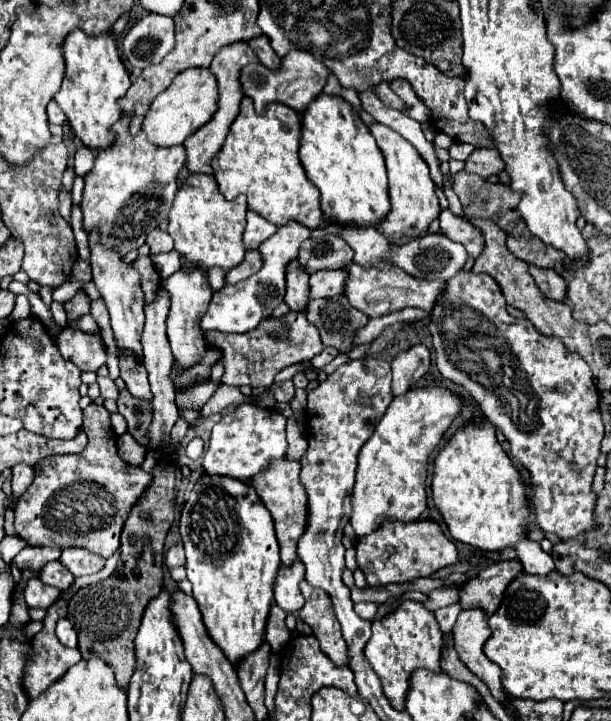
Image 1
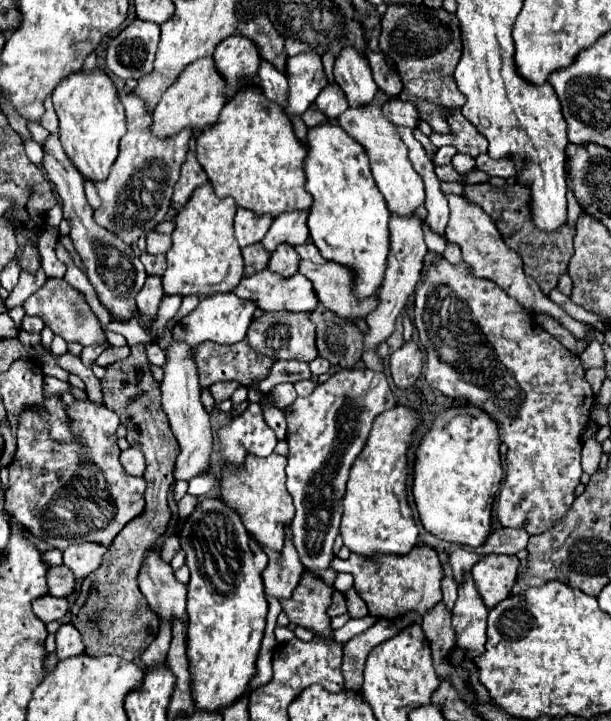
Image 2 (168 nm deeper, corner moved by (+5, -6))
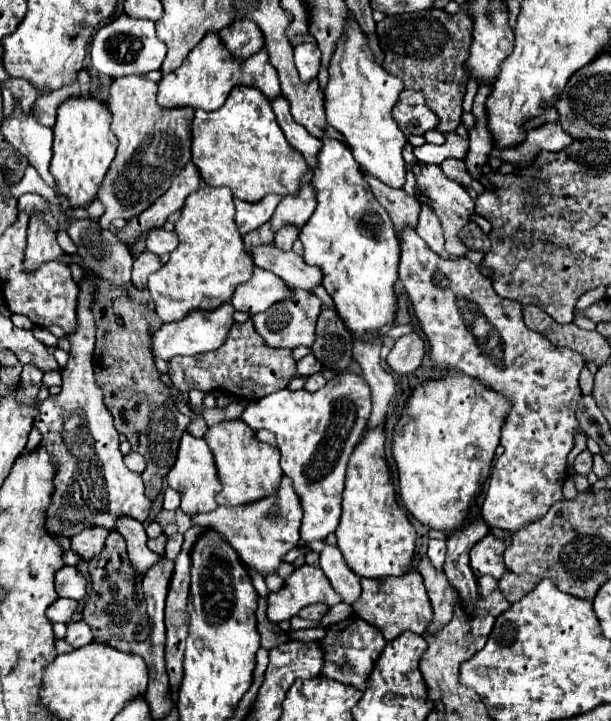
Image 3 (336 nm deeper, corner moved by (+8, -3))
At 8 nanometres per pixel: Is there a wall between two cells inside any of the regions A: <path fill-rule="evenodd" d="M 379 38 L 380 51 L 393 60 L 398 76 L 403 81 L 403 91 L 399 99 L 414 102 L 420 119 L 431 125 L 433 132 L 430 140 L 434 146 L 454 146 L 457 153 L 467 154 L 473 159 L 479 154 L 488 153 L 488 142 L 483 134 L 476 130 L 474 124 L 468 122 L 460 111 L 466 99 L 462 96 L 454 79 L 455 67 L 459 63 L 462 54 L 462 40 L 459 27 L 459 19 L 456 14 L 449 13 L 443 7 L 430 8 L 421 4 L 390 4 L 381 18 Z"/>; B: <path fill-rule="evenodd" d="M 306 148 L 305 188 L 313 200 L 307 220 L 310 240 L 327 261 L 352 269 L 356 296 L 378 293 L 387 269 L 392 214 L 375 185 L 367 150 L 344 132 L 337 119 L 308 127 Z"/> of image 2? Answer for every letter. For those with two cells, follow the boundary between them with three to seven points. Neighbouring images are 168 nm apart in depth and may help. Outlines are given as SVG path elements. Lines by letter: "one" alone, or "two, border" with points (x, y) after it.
A: two, border (459, 109), (454, 109), (445, 117), (448, 131), (433, 131)
B: one

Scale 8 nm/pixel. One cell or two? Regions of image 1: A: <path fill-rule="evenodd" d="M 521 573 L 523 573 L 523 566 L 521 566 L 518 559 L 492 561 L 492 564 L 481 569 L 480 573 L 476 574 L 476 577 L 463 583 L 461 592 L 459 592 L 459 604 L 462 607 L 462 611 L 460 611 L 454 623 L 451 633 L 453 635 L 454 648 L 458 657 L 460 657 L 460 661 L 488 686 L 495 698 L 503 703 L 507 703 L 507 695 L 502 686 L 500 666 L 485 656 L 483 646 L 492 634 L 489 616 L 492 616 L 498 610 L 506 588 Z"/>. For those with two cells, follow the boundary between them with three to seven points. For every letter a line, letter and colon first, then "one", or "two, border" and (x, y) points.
A: two, border (462, 609), (477, 607), (488, 617)

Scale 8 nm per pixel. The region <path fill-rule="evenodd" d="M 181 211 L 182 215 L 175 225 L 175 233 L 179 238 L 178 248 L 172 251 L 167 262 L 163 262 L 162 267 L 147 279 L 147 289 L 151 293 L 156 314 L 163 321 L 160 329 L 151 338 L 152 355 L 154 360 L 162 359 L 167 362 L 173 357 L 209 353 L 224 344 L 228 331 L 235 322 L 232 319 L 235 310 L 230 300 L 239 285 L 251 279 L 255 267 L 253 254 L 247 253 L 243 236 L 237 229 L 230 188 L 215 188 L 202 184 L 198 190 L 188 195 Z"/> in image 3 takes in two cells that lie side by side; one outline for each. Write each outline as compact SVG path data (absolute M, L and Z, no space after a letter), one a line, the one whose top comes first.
M202 184L198 190L188 195L181 211L182 215L175 225L175 233L179 238L178 248L172 251L167 262L163 262L162 267L147 279L147 289L151 293L156 314L163 323L180 321L191 311L212 312L220 305L230 302L239 285L251 279L255 267L253 254L247 253L243 236L237 229L230 188L215 188Z
M230 302L220 305L212 312L191 311L180 321L163 323L151 338L151 350L154 360L169 362L173 357L200 355L219 349L226 341L228 331L235 322L232 315L235 310Z

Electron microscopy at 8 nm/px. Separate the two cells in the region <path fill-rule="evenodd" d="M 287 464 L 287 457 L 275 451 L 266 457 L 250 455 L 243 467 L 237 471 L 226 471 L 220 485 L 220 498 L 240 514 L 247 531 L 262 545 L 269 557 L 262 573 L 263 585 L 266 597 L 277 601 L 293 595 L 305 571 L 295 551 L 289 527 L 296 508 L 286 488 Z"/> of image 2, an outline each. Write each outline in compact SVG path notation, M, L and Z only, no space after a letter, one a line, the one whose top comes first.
M275 451L266 457L250 455L243 467L237 471L226 471L220 485L220 498L240 514L247 531L259 544L276 551L283 549L286 529L296 514L291 494L286 488L287 464L287 457Z
M290 527L286 529L282 550L276 551L265 546L262 548L269 557L267 567L262 573L266 597L277 601L289 598L293 595L305 571L295 551Z

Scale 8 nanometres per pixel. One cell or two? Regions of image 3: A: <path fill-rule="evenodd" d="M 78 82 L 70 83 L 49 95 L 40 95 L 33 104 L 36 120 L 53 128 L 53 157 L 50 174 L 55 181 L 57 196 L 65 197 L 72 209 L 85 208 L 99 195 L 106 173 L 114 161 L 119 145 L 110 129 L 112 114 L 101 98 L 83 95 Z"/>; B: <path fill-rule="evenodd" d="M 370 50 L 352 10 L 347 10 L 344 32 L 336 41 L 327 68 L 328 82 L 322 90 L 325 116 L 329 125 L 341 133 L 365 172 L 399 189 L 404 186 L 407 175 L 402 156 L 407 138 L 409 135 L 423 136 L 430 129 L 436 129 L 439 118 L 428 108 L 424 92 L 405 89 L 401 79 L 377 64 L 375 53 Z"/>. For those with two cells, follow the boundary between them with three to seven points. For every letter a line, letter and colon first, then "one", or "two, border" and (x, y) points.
A: two, border (83, 95), (68, 98), (58, 107), (53, 128)
B: two, border (405, 89), (398, 95), (398, 100), (391, 108), (391, 114), (406, 138)

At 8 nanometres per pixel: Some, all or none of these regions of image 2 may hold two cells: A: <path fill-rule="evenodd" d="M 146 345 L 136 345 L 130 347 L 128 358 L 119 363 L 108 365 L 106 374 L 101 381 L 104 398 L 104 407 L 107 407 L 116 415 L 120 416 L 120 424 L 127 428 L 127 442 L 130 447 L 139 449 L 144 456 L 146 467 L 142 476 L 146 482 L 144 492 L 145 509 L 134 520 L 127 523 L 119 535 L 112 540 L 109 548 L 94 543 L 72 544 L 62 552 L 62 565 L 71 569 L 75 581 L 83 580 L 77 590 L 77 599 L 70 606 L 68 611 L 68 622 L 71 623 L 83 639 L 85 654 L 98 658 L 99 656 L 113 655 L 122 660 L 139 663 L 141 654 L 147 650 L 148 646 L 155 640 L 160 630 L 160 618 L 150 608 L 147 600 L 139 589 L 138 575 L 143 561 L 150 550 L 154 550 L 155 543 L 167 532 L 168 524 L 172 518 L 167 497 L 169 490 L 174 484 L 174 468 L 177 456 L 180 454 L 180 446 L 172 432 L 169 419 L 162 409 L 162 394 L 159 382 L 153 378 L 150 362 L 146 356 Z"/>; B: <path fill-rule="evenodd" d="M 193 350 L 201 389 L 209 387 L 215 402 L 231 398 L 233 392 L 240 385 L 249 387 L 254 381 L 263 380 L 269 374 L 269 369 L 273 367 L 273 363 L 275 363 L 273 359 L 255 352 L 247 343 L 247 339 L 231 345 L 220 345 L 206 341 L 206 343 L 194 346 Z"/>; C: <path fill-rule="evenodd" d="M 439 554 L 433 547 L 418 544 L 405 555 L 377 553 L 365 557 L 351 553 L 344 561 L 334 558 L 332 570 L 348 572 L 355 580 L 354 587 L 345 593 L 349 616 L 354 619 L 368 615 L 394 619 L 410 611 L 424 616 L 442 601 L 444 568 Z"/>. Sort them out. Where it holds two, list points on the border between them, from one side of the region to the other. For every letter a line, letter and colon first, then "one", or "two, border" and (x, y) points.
A: two, border (107, 548), (99, 565), (82, 579)
B: two, border (240, 384), (234, 379), (219, 380), (209, 387)
C: two, border (353, 587), (366, 604), (369, 614)

